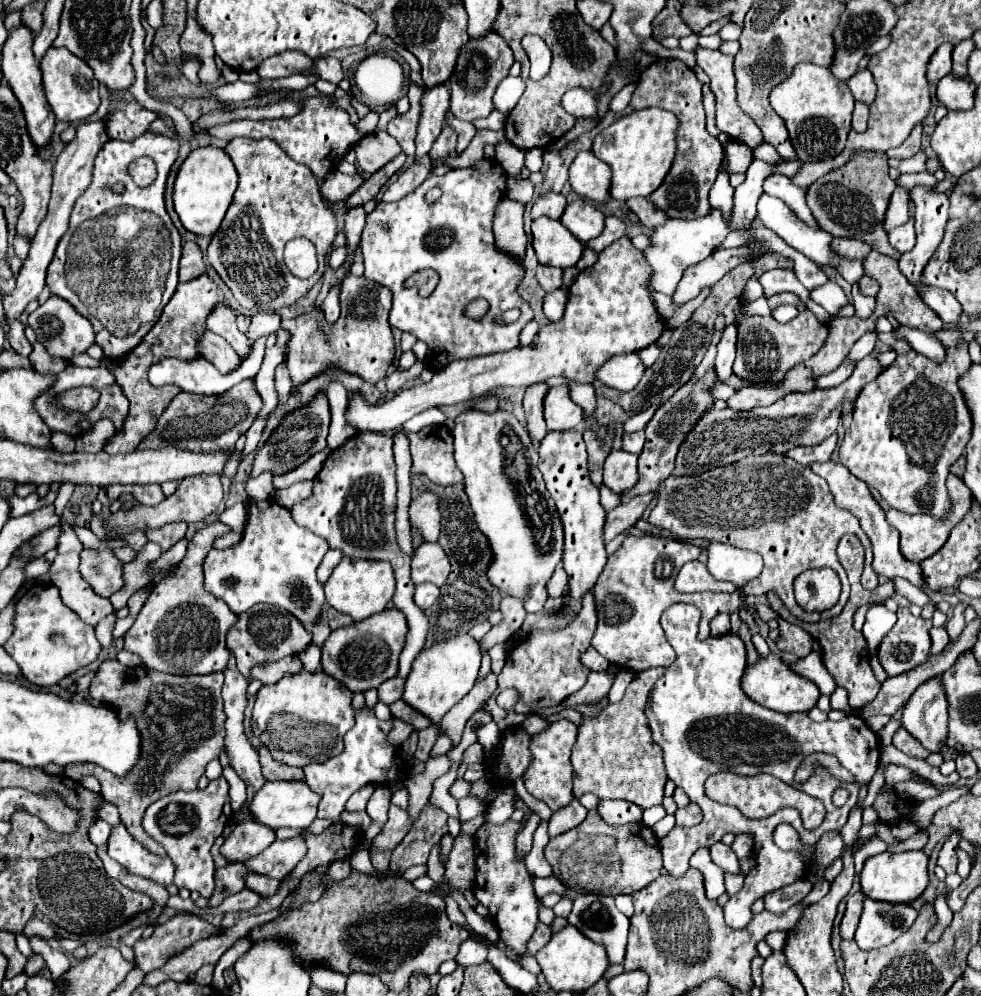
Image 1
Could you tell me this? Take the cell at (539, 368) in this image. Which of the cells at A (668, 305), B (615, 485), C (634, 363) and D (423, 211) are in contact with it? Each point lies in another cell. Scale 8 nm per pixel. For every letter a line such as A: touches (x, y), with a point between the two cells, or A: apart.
A: touches (655, 304)
B: apart
C: touches (610, 357)
D: touches (477, 356)

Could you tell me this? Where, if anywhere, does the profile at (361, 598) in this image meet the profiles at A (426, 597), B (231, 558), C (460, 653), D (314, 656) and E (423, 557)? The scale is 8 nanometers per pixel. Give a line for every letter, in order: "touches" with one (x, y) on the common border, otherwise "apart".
A: apart
B: touches (324, 594)
C: apart
D: apart
E: apart

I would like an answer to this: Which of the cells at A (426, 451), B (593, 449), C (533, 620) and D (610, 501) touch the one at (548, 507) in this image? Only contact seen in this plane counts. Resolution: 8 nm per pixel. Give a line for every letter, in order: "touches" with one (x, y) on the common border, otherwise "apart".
A: touches (454, 458)
B: apart
C: touches (554, 505)
D: apart

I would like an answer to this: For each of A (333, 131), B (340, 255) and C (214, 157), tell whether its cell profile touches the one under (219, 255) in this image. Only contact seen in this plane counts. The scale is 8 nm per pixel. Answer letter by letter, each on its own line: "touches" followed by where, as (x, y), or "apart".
A: touches (280, 147)
B: touches (326, 257)
C: touches (233, 193)

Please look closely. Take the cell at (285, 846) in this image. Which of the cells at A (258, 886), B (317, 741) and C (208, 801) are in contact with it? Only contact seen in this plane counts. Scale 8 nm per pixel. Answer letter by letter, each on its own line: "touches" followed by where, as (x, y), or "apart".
A: touches (265, 875)
B: apart
C: apart

